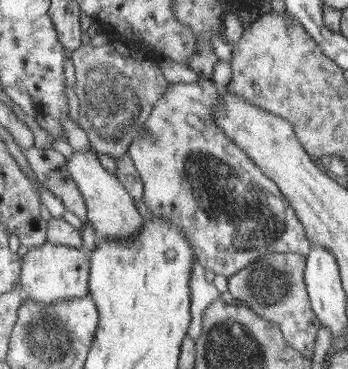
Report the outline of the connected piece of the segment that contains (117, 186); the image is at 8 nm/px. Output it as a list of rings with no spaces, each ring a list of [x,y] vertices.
[[[91,150],[76,151],[67,160],[69,175],[80,189],[80,193],[86,203],[88,220],[96,231],[97,239],[129,241],[133,234],[142,230],[143,217],[135,207],[133,197],[120,183],[116,175],[105,171],[99,163],[99,159],[91,153]]]

